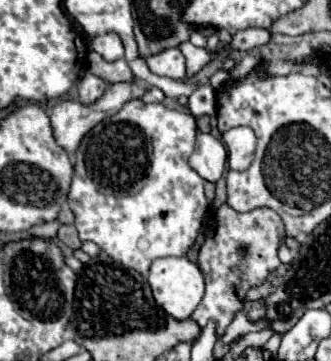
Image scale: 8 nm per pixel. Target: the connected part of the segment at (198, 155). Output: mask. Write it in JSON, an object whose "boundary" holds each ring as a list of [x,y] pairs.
{"boundary":[[[197,132],[197,144],[189,158],[191,168],[197,170],[201,178],[209,182],[217,182],[225,172],[225,160],[227,160],[227,152],[221,140],[217,140],[211,134]]]}

